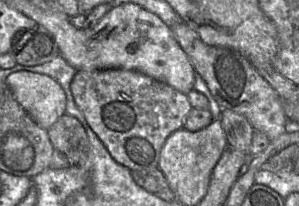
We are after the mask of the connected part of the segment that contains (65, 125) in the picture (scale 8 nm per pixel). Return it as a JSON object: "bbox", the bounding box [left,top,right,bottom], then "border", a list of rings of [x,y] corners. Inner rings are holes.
{"bbox":[47,113,89,166],"border":[[[64,113],[47,133],[53,148],[66,156],[69,166],[85,164],[89,157],[89,141],[75,117]]]}

